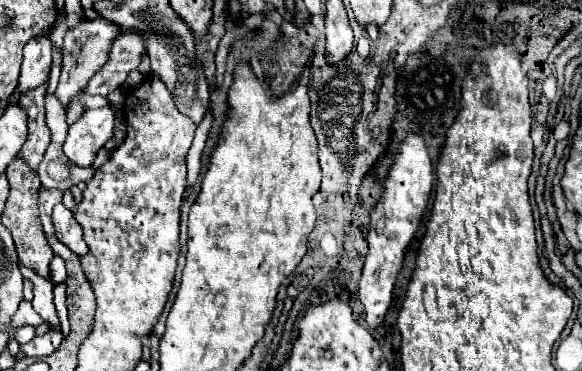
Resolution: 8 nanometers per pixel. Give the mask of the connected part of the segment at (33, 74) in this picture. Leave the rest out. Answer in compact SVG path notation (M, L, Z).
M51 31L31 39L23 51L23 67L19 77L19 91L39 87L51 69Z

